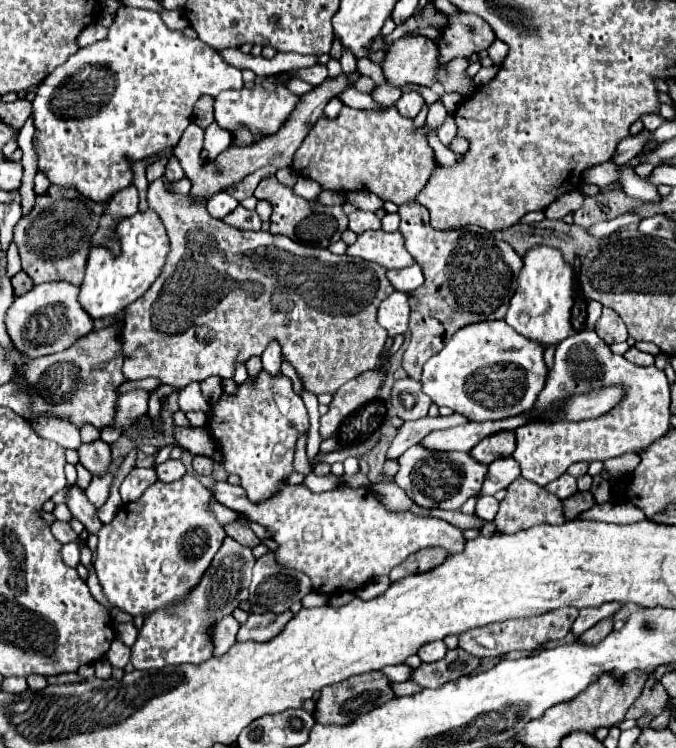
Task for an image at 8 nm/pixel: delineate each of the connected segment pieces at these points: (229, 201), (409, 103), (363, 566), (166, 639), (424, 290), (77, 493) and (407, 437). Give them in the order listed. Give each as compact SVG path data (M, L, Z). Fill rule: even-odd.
M221 192L221 194L213 196L213 198L207 202L207 212L209 212L213 218L223 220L223 218L225 218L229 212L233 212L237 206L239 206L239 202L237 202L231 194Z
M405 92L401 96L401 100L395 104L395 108L399 108L401 116L415 118L421 112L421 108L423 108L423 98L417 92Z
M215 482L209 490L211 490L213 498L217 502L221 502L223 506L227 506L235 512L243 512L249 516L249 520L255 520L261 526L265 526L269 536L277 542L275 556L277 556L279 564L305 572L313 582L313 590L323 592L323 594L353 592L359 586L367 584L375 576L387 576L407 556L411 556L413 552L417 552L421 548L427 548L427 530L433 530L433 546L441 546L449 554L463 552L465 545L463 531L447 524L445 520L423 518L423 516L415 516L411 512L385 510L383 504L377 502L371 488L357 488L357 490L335 488L329 492L315 494L315 492L307 490L303 484L299 484L299 486L287 484L277 496L273 496L271 500L265 500L265 502L259 502L259 504L249 502L245 496L245 490L241 486L231 486L229 482Z
M225 538L211 566L203 574L203 580L199 580L191 594L187 594L187 600L183 600L183 604L175 604L173 612L151 612L151 616L145 618L139 638L131 648L131 664L137 670L153 670L185 662L201 664L209 660L213 656L213 626L247 600L253 564L255 556L251 554L251 548Z
M417 202L411 204L401 204L399 206L399 232L405 238L405 248L413 256L413 260L421 266L425 282L421 288L409 292L409 306L411 306L411 344L405 350L403 356L403 368L409 374L409 378L419 380L421 378L421 366L425 364L427 358L431 358L447 340L463 326L483 322L483 320L503 320L505 312L509 308L509 300L515 294L517 288L517 276L523 268L521 258L513 248L501 240L495 240L493 234L489 234L483 228L477 226L467 226L461 230L449 230L449 232L437 232L429 224L429 212Z
M75 484L69 488L67 506L69 506L73 518L77 518L77 520L85 526L85 530L87 530L89 534L97 534L97 532L99 532L99 528L101 528L103 524L101 524L101 520L97 518L97 510L95 510L95 506L87 500L85 492L83 492L81 488L77 488Z
M451 414L447 418L443 418L443 416L437 416L437 418L425 416L425 418L420 418L415 420L415 422L405 422L399 428L397 436L393 438L389 450L385 452L385 458L387 460L395 460L395 458L399 458L407 450L407 446L413 446L413 444L421 442L425 434L429 434L433 430L443 430L443 428L459 426L459 424L465 424L465 422L467 420L463 416L459 416L459 414Z

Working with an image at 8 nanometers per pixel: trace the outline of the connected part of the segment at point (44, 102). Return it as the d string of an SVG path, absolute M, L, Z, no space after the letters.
M119 8L105 40L69 56L69 60L55 68L37 88L35 100L31 102L37 170L43 172L51 184L75 188L93 202L107 202L121 188L133 184L131 166L135 162L175 148L187 124L191 124L193 106L201 96L217 96L223 90L241 88L241 70L227 64L211 46L197 38L187 38L181 30L169 30L153 10Z

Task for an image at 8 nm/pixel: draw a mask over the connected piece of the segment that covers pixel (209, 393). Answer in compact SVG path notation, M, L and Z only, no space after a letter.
M211 376L211 378L203 380L203 382L201 382L201 394L203 394L203 398L205 398L209 404L213 404L215 400L219 400L219 396L223 394L221 380L219 380L217 376Z

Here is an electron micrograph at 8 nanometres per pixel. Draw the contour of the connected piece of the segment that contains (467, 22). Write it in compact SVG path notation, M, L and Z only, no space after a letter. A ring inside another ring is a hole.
M457 12L445 14L445 18L447 24L441 28L441 38L437 40L441 66L453 58L469 58L475 52L487 50L495 40L491 26L477 14Z

